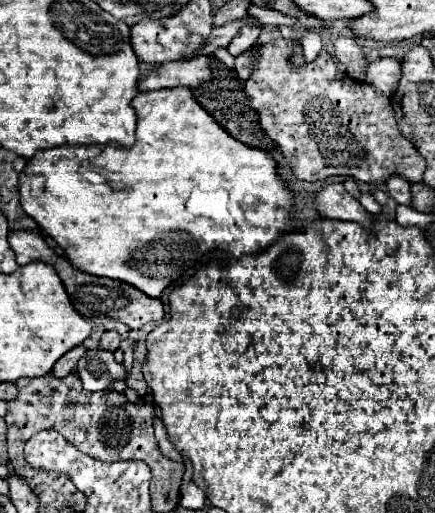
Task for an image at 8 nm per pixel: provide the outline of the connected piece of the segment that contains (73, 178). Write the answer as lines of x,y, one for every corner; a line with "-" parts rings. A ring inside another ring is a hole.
163,88
155,92
141,92
133,98
133,110
137,114
137,130
135,130
135,144
131,148
121,148
115,142
103,144
103,146
63,146
63,148
51,148
41,150
35,154
35,158
27,160
27,166
23,168
23,174
19,174
19,194
21,194
21,206
27,216
31,216
39,230
43,234
51,236
65,252
65,258
71,262
73,268
81,272
89,272
93,276
105,276
121,282
129,282
143,294
149,294
151,298
159,298
161,292
181,278
181,272
191,268
191,262
195,262
199,256
207,254
213,248
223,248
231,252
231,256
239,258
243,254
257,254
265,250
271,242
275,242
283,232
291,228
291,208
293,206
293,194
287,190
287,184
279,178
275,162
269,154
263,150
245,146
237,142
233,136
229,136
219,124
213,122
213,118
195,102
189,88
-
31,176
45,176
45,190
41,196
31,194

